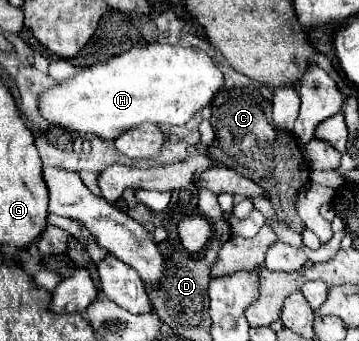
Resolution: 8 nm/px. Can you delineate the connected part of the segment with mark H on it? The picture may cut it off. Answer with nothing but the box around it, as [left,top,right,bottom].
[39,44,223,138]

